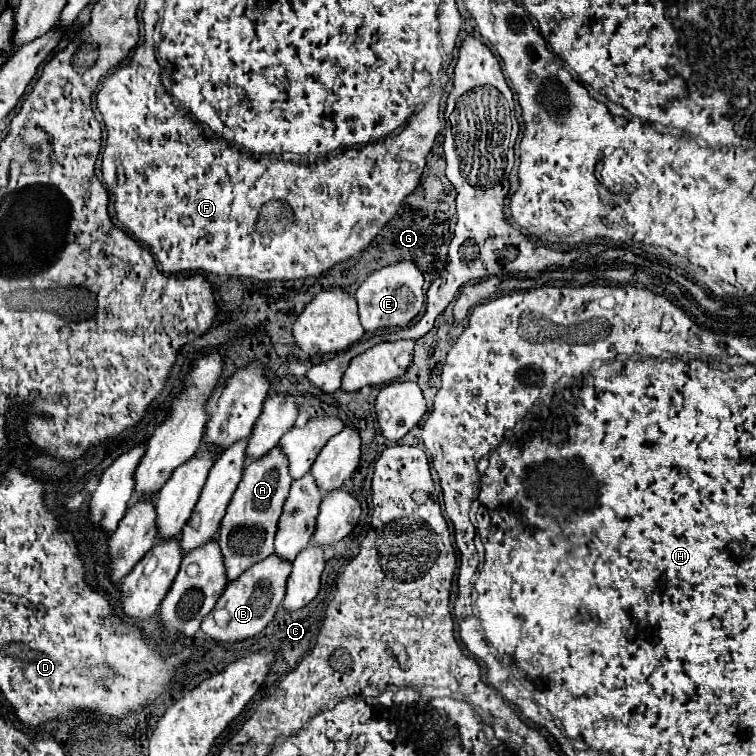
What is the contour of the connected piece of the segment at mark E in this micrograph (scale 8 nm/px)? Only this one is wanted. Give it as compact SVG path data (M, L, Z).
M398 261L394 265L386 265L376 269L356 291L358 313L362 327L370 333L384 327L406 327L424 305L424 273L418 269L414 261Z

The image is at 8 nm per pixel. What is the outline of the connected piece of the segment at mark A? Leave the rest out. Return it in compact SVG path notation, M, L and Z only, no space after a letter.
M280 445L270 451L270 455L262 455L262 459L254 459L254 463L246 465L242 481L228 505L218 531L218 543L222 547L228 581L234 581L240 573L266 559L274 551L274 535L278 519L282 515L282 503L290 493L292 481L294 479L290 479L288 459L286 455L282 455Z

